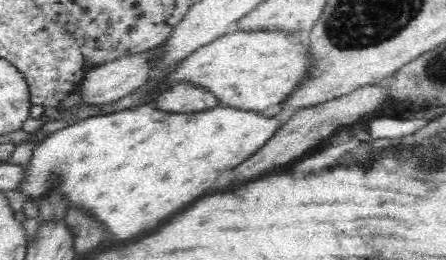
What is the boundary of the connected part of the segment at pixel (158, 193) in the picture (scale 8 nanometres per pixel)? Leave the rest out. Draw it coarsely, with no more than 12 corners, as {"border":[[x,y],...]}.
{"border":[[146,103],[37,142],[17,188],[115,240],[157,228],[281,122]]}

